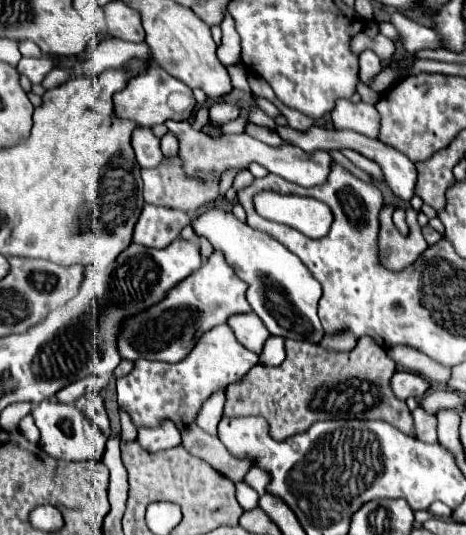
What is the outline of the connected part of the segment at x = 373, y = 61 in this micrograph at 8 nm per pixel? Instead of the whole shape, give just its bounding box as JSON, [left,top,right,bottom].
[359,50,381,84]

